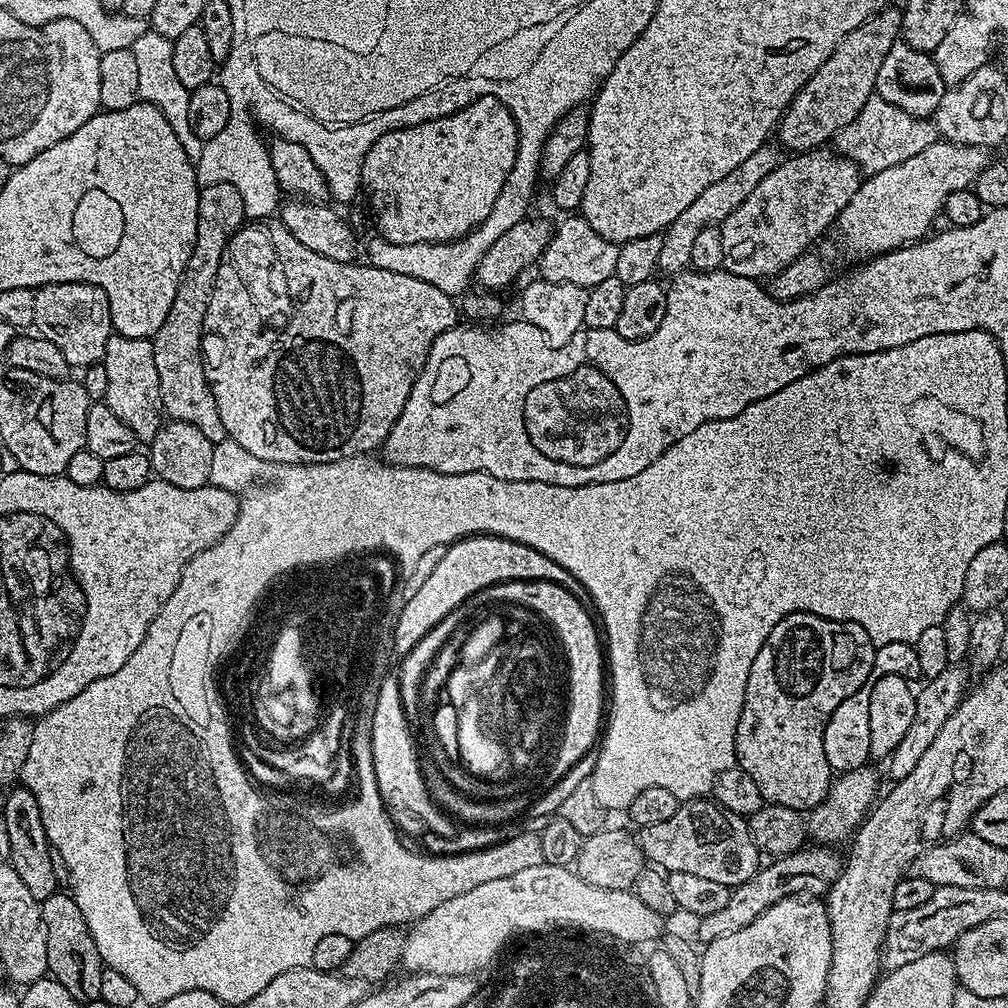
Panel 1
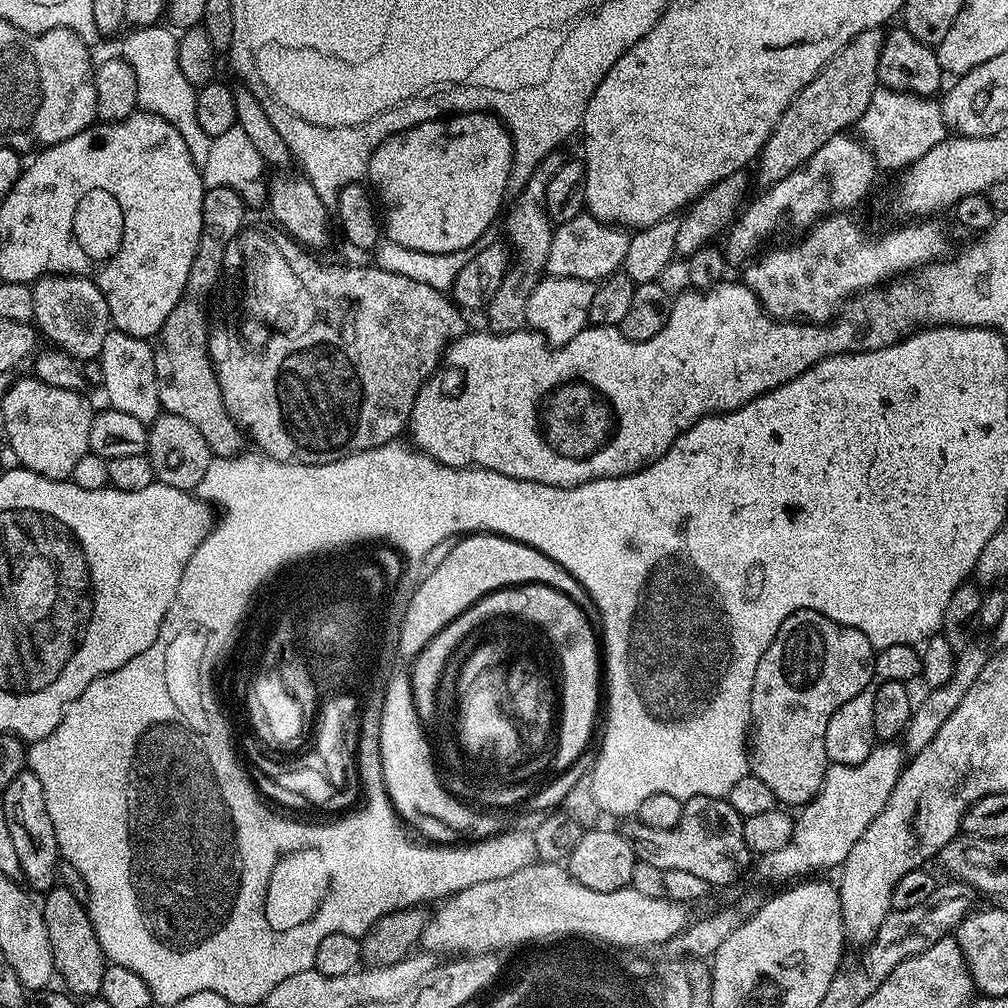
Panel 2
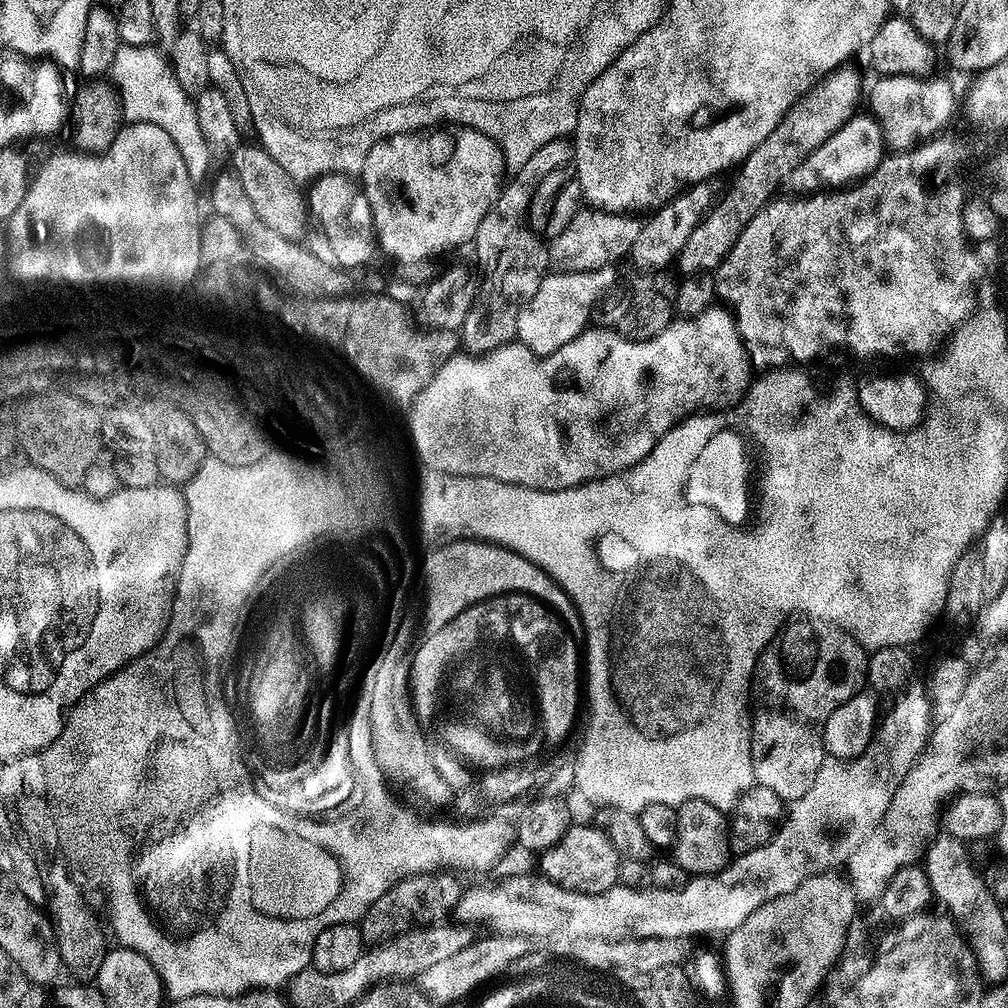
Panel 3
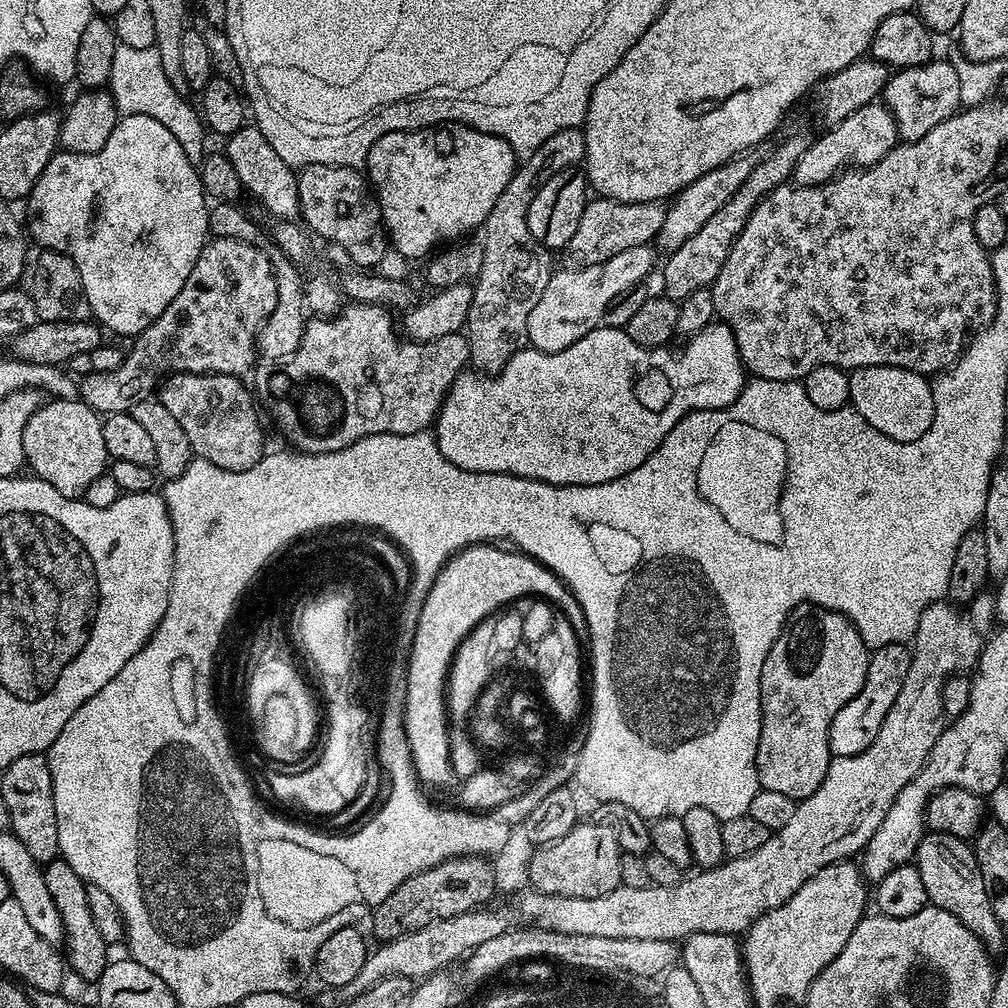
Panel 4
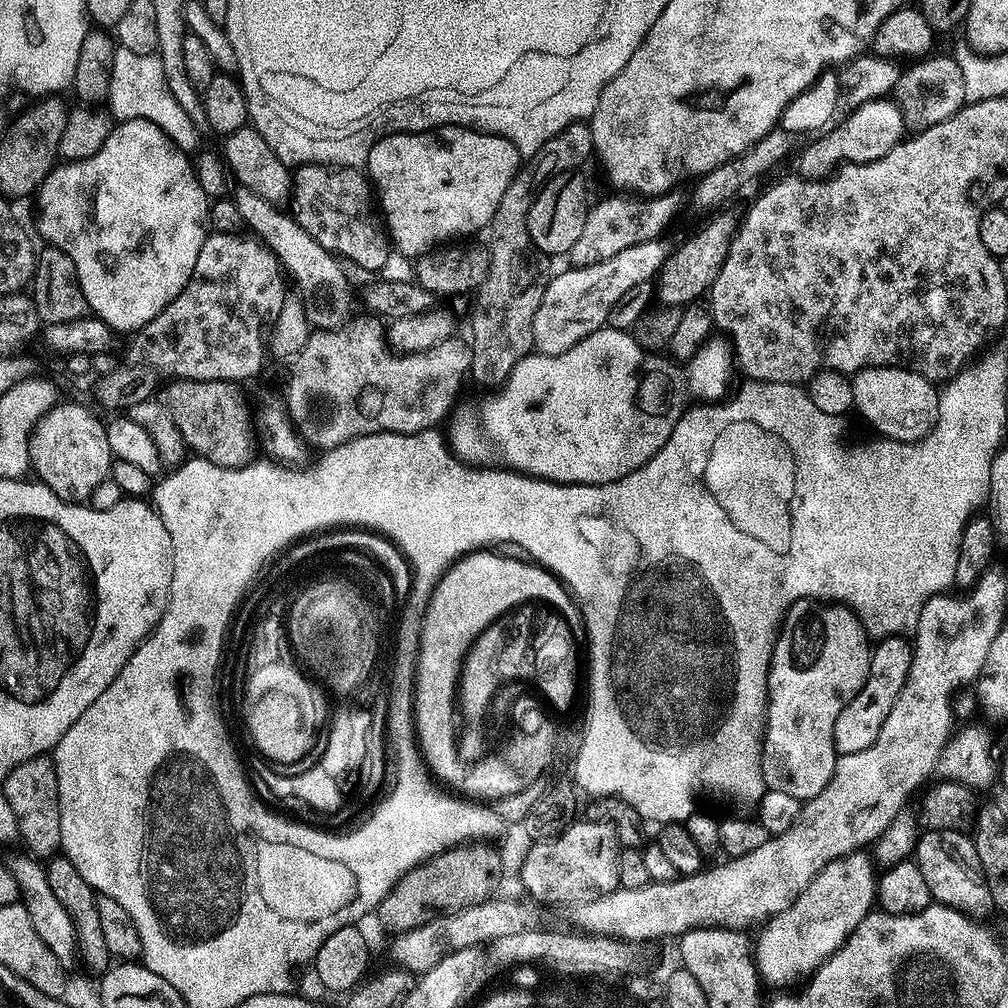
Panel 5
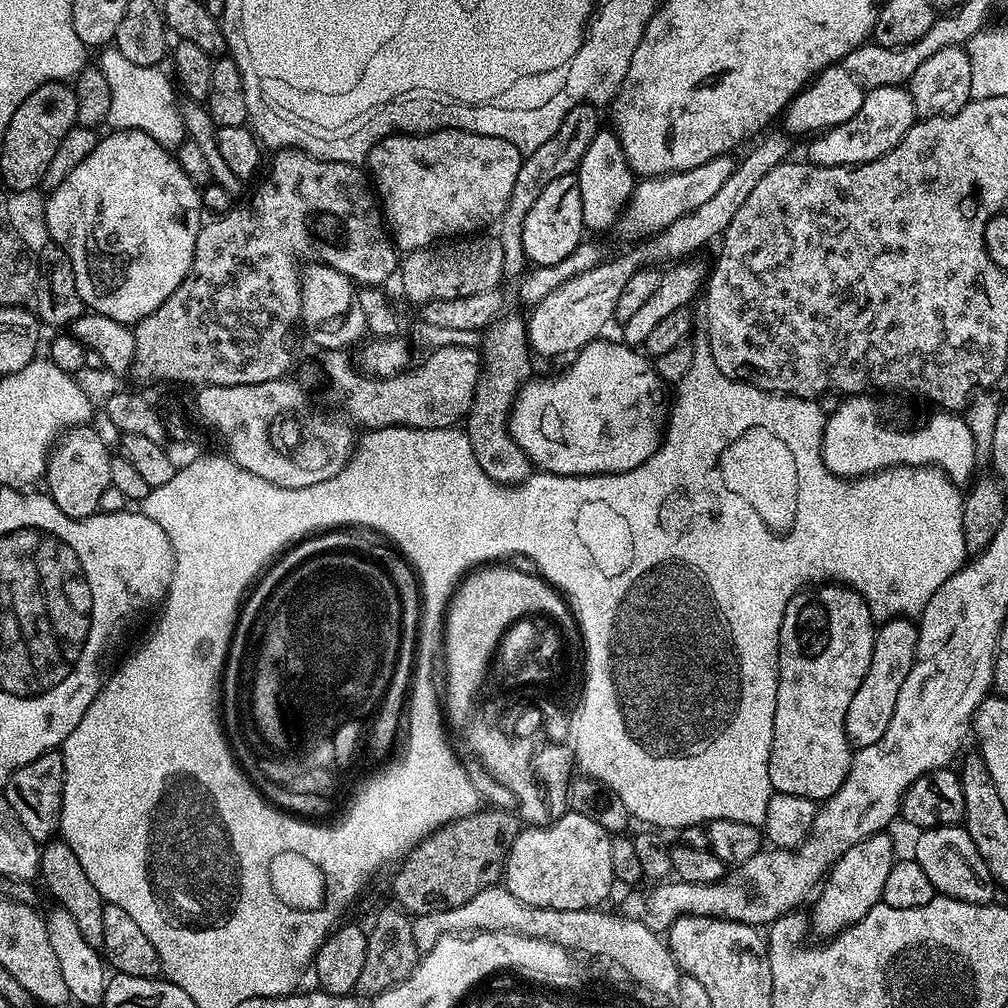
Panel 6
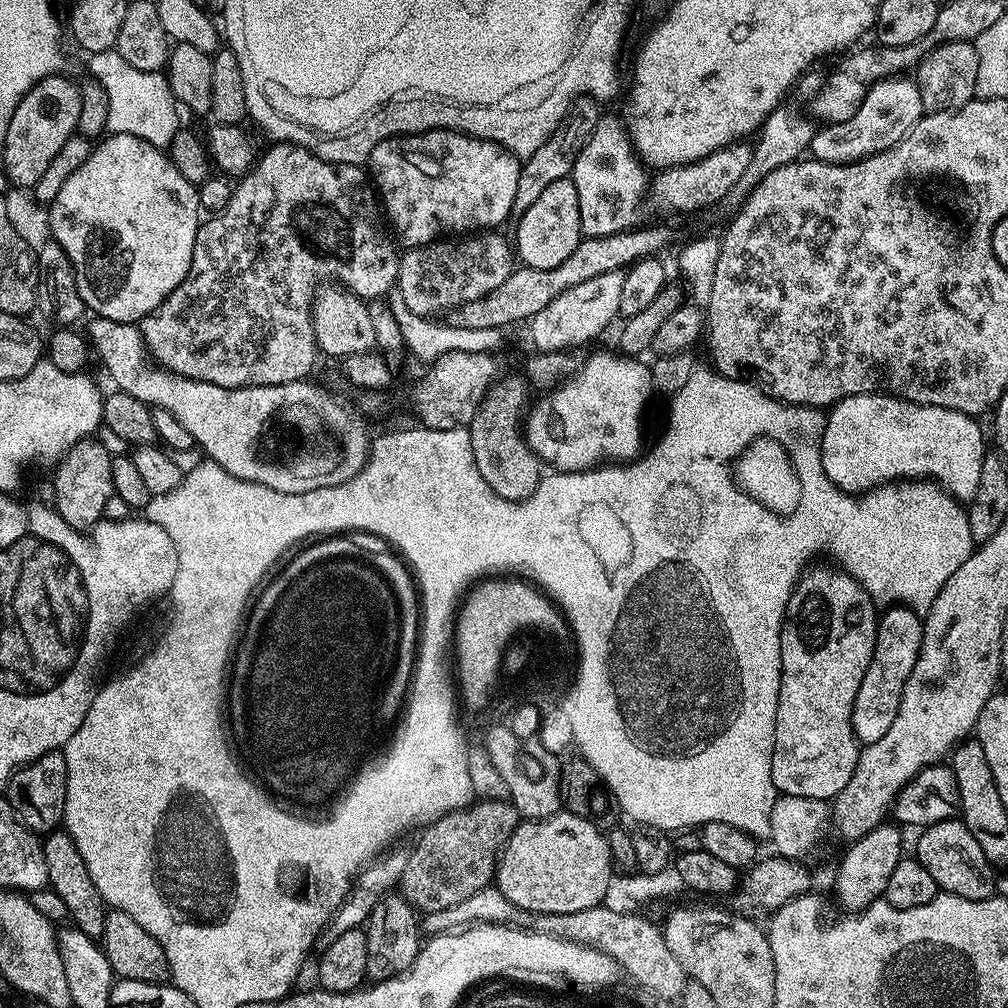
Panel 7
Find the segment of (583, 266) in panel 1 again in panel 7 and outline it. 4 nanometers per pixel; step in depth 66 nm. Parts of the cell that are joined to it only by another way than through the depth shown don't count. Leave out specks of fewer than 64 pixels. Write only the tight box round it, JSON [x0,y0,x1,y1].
[652,142,753,212]

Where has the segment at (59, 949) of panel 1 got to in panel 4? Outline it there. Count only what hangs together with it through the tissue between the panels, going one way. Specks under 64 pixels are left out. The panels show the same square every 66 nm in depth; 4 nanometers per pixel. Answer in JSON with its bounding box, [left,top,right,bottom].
[43,858,110,982]

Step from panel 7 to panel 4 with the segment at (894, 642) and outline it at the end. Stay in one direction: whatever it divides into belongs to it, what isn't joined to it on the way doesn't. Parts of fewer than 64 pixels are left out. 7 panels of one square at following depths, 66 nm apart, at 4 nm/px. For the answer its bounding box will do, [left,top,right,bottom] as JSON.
[828,644,912,757]

